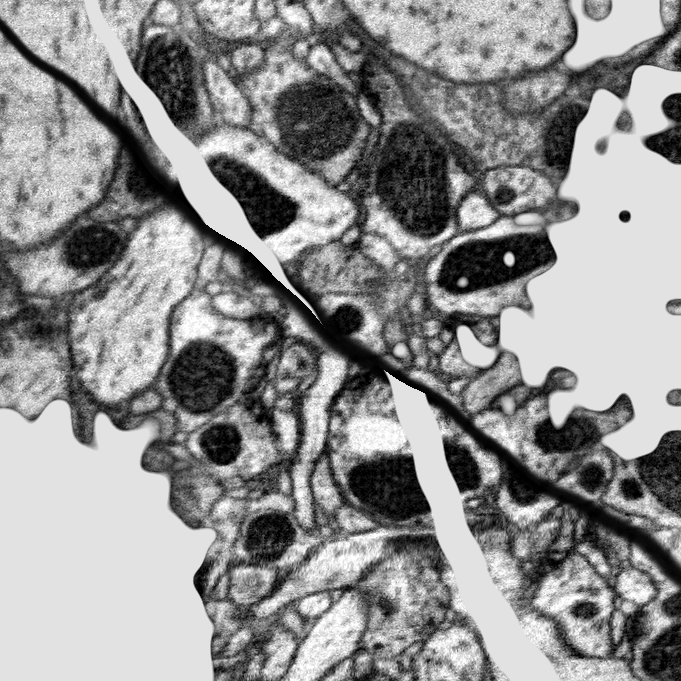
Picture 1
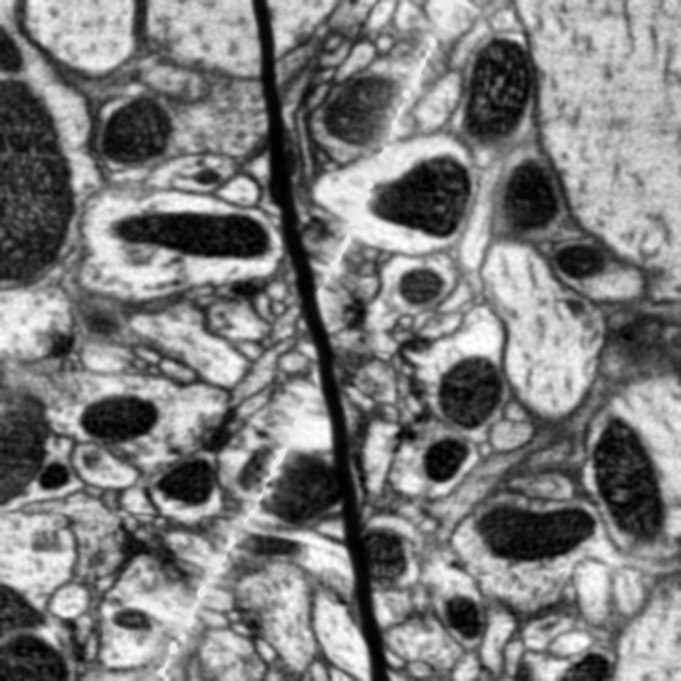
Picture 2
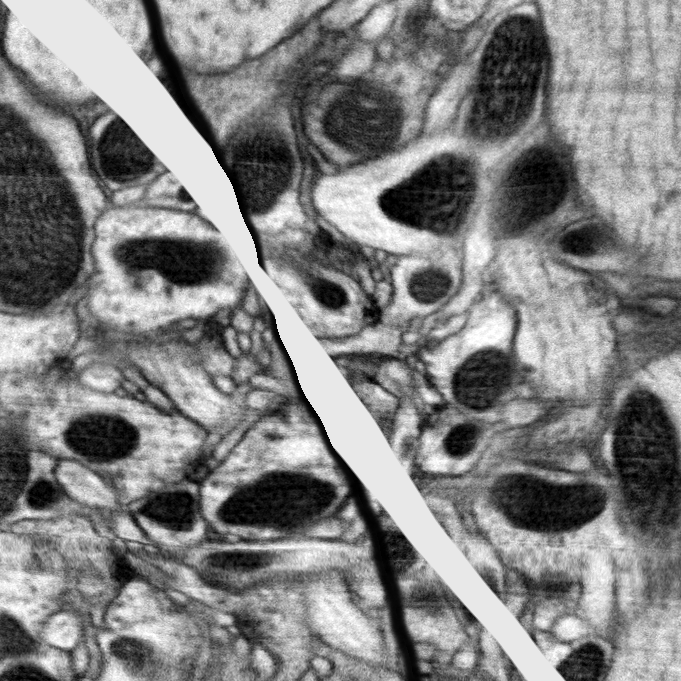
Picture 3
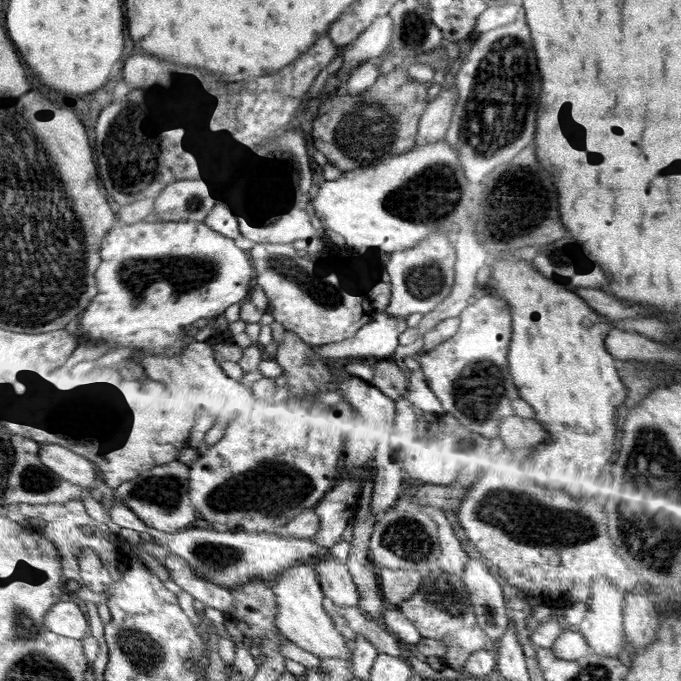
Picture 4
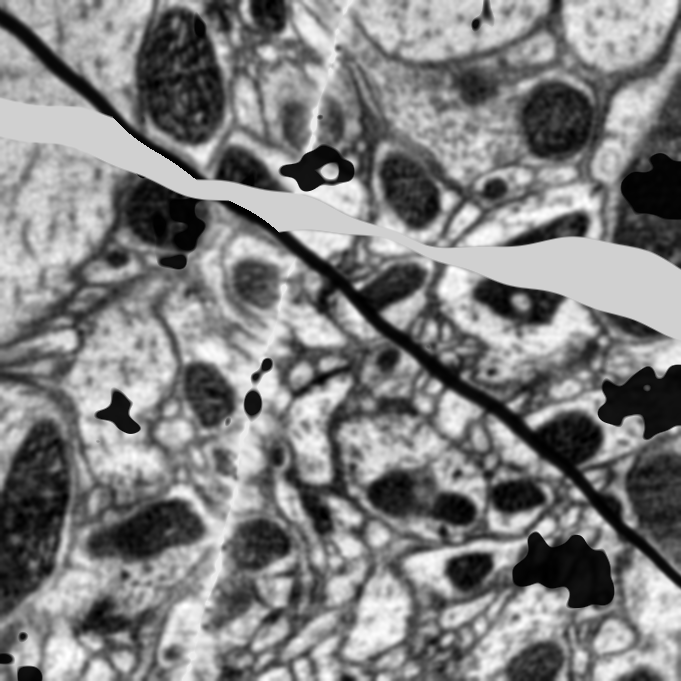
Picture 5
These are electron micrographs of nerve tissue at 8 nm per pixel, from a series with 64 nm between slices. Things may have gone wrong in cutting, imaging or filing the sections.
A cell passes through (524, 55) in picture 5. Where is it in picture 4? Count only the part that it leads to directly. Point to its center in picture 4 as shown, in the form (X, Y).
(140, 70)

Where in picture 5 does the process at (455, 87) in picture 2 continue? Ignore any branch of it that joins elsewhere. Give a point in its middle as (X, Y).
(247, 109)

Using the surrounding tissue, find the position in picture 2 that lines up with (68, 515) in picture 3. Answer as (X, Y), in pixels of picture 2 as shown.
(82, 496)

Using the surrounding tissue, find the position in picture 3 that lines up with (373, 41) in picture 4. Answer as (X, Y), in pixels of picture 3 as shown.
(369, 31)

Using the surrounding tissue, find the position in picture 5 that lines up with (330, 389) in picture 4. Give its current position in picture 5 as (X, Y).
(362, 388)

